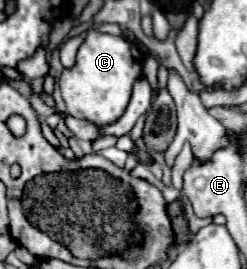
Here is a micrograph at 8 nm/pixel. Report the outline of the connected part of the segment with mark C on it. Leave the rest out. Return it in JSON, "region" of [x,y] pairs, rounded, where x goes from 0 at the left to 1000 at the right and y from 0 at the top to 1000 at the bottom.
{"region":[[[356,112],[316,178],[308,238],[283,260],[259,260],[235,297],[251,364],[267,379],[267,424],[381,461],[445,461],[478,446],[518,394],[534,312],[575,275],[575,230],[583,216],[567,186],[510,141]]]}

